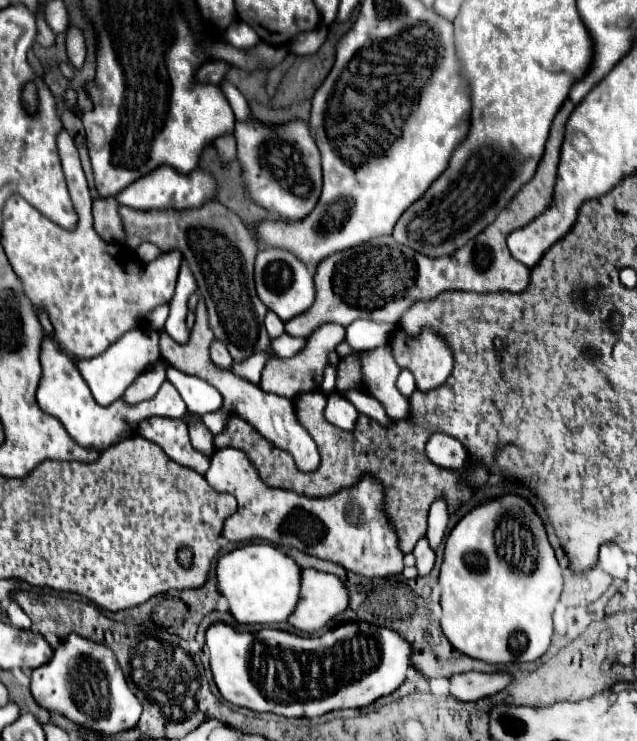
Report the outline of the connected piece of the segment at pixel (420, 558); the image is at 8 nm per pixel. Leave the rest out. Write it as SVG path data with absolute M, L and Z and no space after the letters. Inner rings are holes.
M426 536L416 544L416 548L414 548L414 556L416 556L418 576L426 576L426 574L434 568L434 560L436 560L436 554L434 554L434 550L430 548Z

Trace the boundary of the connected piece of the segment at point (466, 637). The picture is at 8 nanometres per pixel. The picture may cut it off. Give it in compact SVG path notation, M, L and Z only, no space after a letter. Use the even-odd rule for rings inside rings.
M510 492L472 508L446 538L440 584L442 630L450 644L466 656L490 664L506 664L538 660L548 650L554 634L552 614L560 600L564 580L544 522L526 498Z

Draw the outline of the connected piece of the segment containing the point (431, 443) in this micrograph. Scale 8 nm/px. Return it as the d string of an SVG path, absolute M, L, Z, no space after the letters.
M440 432L434 433L426 444L426 454L428 458L442 468L448 470L458 470L466 464L466 448L456 440Z

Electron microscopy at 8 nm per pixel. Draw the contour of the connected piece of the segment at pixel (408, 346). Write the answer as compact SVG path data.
M396 328L396 332L390 336L390 348L394 354L394 360L400 368L408 368L416 378L416 388L436 388L444 384L444 380L452 374L454 368L454 352L450 350L448 340L442 340L438 332L432 328L420 330L416 336L410 336L402 328Z

